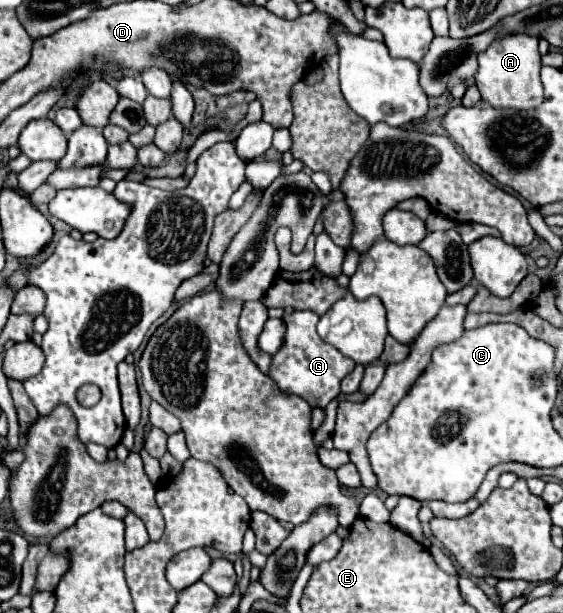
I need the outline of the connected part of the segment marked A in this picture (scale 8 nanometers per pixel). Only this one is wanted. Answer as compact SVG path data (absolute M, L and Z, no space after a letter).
M510 34L498 42L492 42L486 52L478 56L476 86L482 100L494 108L514 108L514 110L534 110L544 102L542 82L540 82L540 52L538 38L528 34Z

